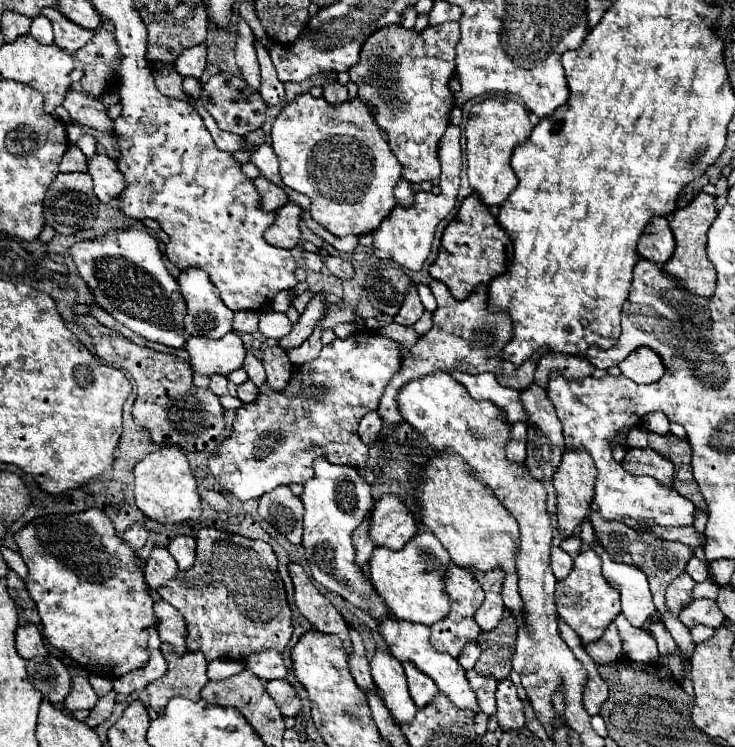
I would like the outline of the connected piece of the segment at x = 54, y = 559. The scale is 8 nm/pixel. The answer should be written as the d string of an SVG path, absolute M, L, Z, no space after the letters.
M89 509L69 515L39 517L39 521L27 523L19 533L15 533L15 543L29 569L25 587L37 605L43 635L55 649L69 653L89 673L107 679L115 679L147 663L149 653L145 629L157 623L153 599L139 569L137 553L131 551L121 537L117 537L113 523L103 511Z

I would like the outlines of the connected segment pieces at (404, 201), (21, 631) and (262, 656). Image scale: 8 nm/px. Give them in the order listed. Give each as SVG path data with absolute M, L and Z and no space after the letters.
M401 179L401 181L397 183L397 187L395 187L395 199L397 199L397 203L401 203L401 205L409 205L409 203L411 203L411 199L413 199L413 189L411 189L411 185L409 185L405 179Z
M25 625L25 627L17 627L17 637L15 637L15 647L17 653L23 659L31 659L35 655L47 655L47 647L41 635L39 625Z
M261 651L249 655L245 661L245 669L255 673L263 683L269 683L273 679L285 679L287 675L287 667L277 651Z

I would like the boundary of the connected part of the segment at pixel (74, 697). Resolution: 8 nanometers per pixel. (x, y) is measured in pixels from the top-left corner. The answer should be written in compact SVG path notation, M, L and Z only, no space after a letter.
M75 675L71 679L71 691L67 699L63 701L63 707L69 711L79 711L79 709L91 709L97 703L97 695L85 675Z

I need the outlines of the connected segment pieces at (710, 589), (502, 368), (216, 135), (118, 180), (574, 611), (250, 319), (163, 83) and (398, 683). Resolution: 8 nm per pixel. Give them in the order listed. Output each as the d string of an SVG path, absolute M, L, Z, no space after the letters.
M708 579L703 583L697 583L695 585L695 589L693 589L693 593L691 595L691 599L689 599L689 605L695 599L707 598L711 600L716 600L718 597L719 587L716 586L716 583L712 581L712 579Z
M433 279L429 287L437 299L437 309L433 311L433 327L427 335L419 337L419 341L411 347L411 357L403 361L401 369L393 375L393 379L385 387L385 393L379 403L379 413L383 413L383 427L391 427L391 423L403 421L403 417L399 417L399 409L395 401L397 391L411 379L425 377L433 371L445 371L445 373L463 371L471 375L489 371L497 377L497 381L503 387L521 389L517 381L517 367L509 361L499 359L499 351L511 339L511 319L507 313L489 313L487 311L487 285L475 289L475 293L471 293L463 301L453 299L449 289L441 281Z
M193 99L193 105L195 105L195 109L199 111L199 115L203 117L203 121L205 121L205 127L209 129L209 133L213 135L213 141L217 143L217 147L219 147L221 151L235 153L235 151L239 151L239 149L243 147L245 139L243 139L241 135L235 135L235 133L225 133L225 131L221 131L221 129L217 127L215 119L211 119L211 115L205 111L205 107L203 107L203 103L201 103L199 99Z
M95 153L93 157L89 157L87 165L89 165L87 173L95 181L95 195L99 197L99 201L109 203L123 191L125 179L123 179L115 159L111 159L105 153Z
M589 547L587 551L579 553L573 563L573 571L557 583L557 593L555 593L555 605L559 617L569 623L569 627L581 637L583 645L599 639L605 631L605 627L621 613L619 605L619 591L607 583L607 579L601 573L601 557Z
M237 311L233 319L233 329L237 333L257 333L257 321L259 321L259 311Z
M155 63L153 69L155 69L157 89L159 89L165 97L173 97L173 99L181 99L181 101L191 101L189 95L183 93L183 89L181 89L183 77L173 69L173 65Z
M377 649L375 657L371 659L371 675L395 723L411 723L415 719L417 707L409 695L403 665L391 653Z

